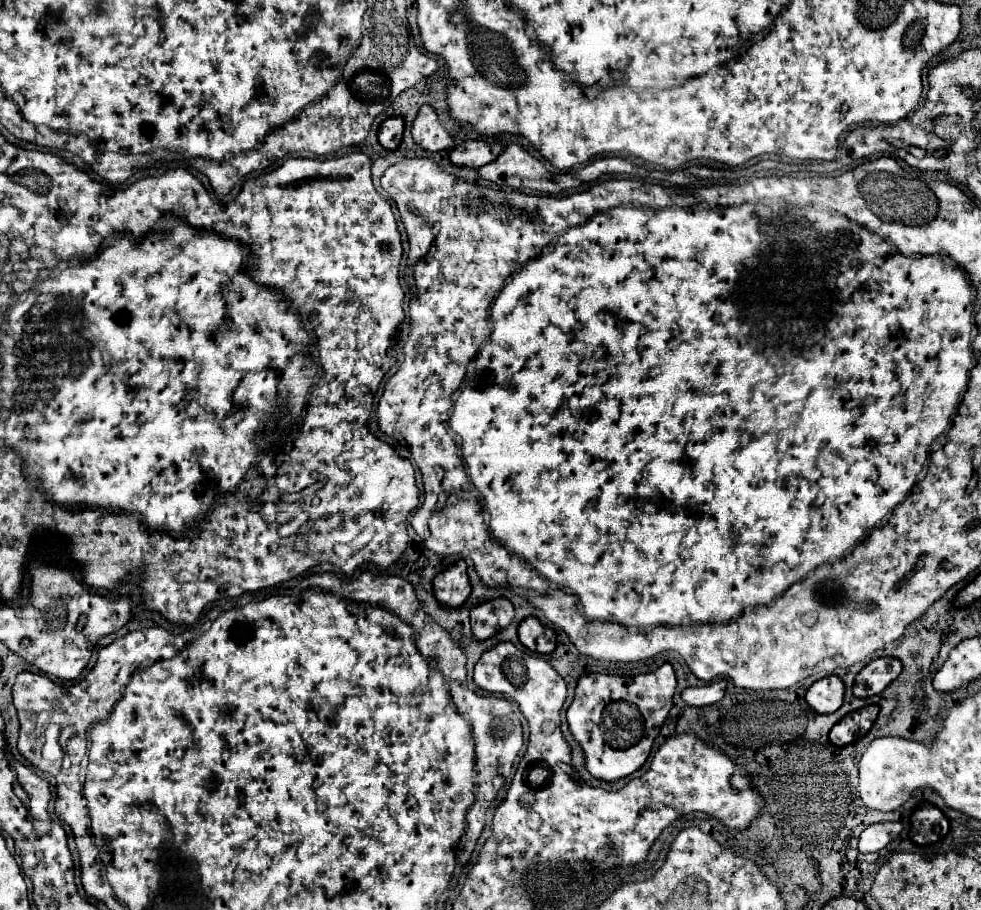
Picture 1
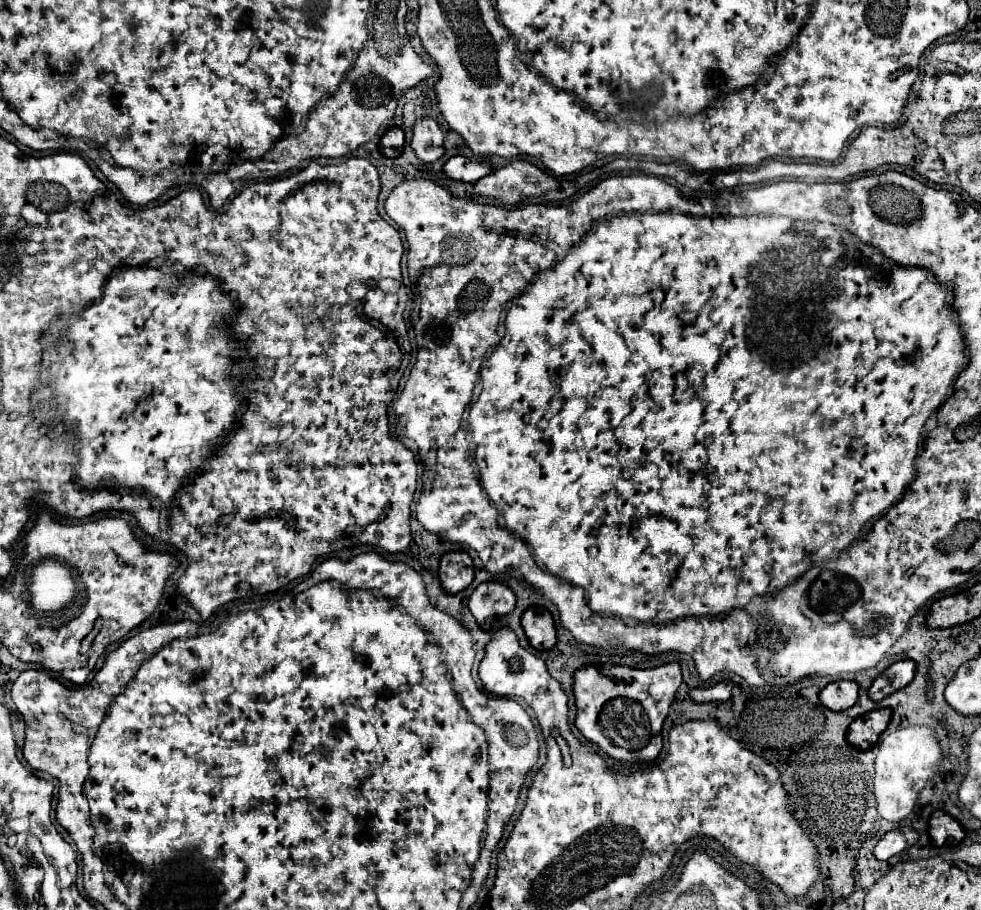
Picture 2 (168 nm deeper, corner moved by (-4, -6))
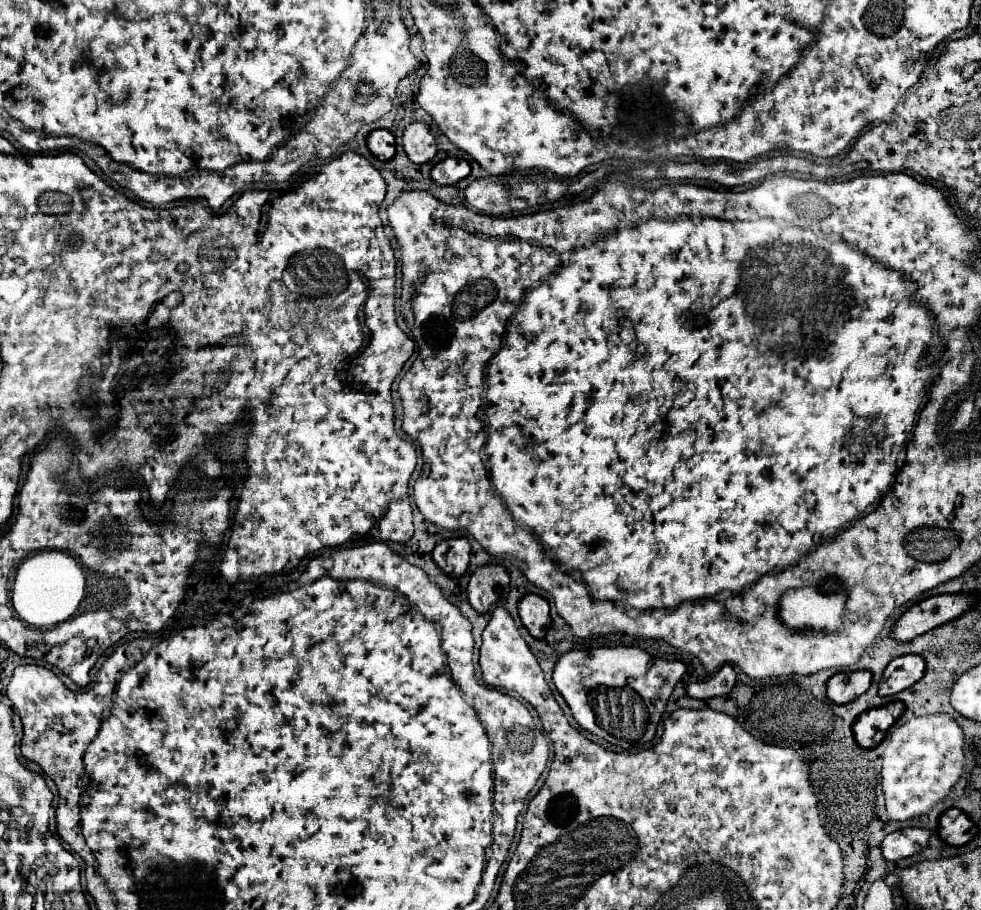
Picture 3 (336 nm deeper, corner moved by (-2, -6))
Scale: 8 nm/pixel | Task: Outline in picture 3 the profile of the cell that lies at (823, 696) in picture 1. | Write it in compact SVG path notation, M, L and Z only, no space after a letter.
M853 670L853 672L839 672L827 682L827 696L837 702L851 702L871 686L871 672L869 670Z

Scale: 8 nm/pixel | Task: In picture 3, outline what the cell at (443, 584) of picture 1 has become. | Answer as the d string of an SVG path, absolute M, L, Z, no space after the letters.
M449 538L441 540L433 550L433 560L441 570L445 570L449 576L459 578L465 574L469 566L469 540L467 538Z

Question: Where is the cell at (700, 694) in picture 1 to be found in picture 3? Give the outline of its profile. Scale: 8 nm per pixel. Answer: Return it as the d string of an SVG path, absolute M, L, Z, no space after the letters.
M724 665L719 669L715 676L711 676L705 682L693 682L687 686L687 694L691 698L713 698L713 696L721 696L727 694L736 684L736 673L733 666Z

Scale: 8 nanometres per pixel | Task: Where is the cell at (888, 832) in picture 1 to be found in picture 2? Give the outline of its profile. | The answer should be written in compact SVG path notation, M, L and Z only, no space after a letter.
M909 826L903 828L895 828L891 832L887 832L875 846L873 854L877 860L889 860L891 856L903 852L905 848L913 846L917 842L917 832Z

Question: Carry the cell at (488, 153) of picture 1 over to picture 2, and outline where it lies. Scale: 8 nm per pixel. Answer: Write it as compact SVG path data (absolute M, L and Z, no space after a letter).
M453 156L447 160L447 164L443 166L445 174L453 180L461 180L461 182L477 182L479 178L491 174L493 164L491 162L477 162L477 160L469 160L465 156Z

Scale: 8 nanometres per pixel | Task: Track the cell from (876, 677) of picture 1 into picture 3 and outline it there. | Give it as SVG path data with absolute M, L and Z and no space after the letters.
M907 654L891 660L883 672L879 694L891 696L897 694L909 686L913 686L917 680L921 680L925 674L925 660L917 654Z

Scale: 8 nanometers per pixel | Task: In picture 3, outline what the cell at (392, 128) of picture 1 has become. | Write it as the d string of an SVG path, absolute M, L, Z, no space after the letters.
M373 130L367 136L367 148L379 160L389 160L395 154L395 138L389 130Z

